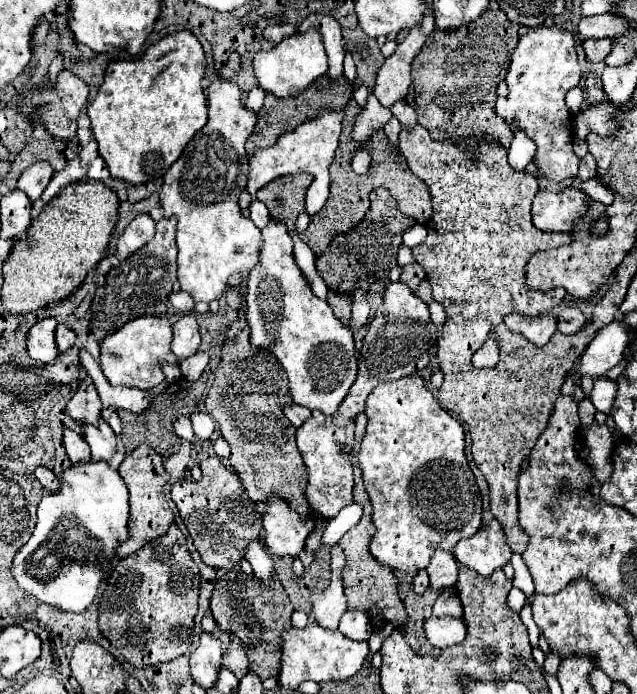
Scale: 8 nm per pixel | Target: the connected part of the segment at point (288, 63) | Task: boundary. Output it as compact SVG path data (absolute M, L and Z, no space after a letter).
M310 29L306 33L294 33L280 41L276 47L268 51L258 51L252 59L252 69L258 79L258 87L262 87L266 93L272 93L274 97L280 99L294 97L300 91L304 91L312 81L328 73L322 37L316 29Z

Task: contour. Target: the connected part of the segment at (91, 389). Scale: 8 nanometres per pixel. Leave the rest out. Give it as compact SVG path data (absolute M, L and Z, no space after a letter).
M80 367L78 369L78 381L80 381L80 387L78 391L74 393L74 397L70 399L68 403L68 415L80 423L96 423L100 419L100 413L102 413L102 401L98 397L98 391L92 383L92 379L88 377L88 373Z

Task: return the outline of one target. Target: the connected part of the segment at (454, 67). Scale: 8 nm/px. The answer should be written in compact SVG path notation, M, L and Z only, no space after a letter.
M488 9L460 29L428 35L424 49L412 65L412 85L404 101L414 107L418 123L424 125L434 139L470 137L476 145L482 135L492 135L502 141L504 147L510 145L514 133L508 123L496 115L496 89L508 73L510 57L520 37L518 29L502 9Z

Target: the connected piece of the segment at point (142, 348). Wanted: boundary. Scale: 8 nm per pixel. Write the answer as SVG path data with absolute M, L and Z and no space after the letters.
M144 315L134 321L128 321L124 327L120 327L120 331L114 331L100 341L102 373L110 385L138 387L146 391L154 389L164 381L164 375L160 373L160 361L178 365L176 357L172 357L170 343L172 343L172 325L166 317Z

